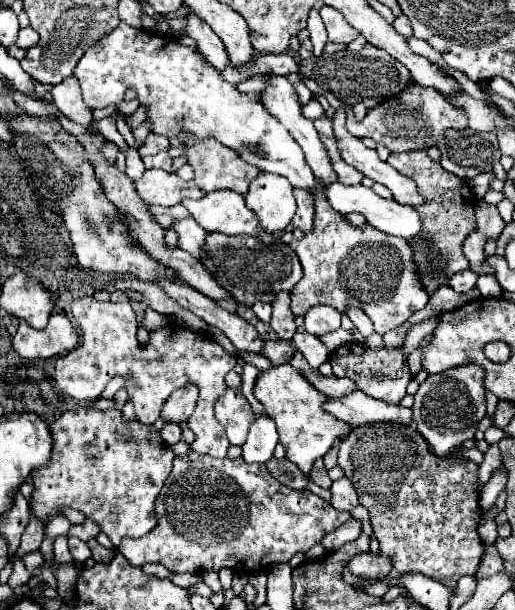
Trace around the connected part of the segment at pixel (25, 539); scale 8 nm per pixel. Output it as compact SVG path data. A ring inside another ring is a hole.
M30 512L30 522L22 534L22 544L16 552L16 556L22 556L26 552L36 552L40 548L40 542L44 538L44 526L46 526L46 522L40 522L40 518L36 518L36 514Z

